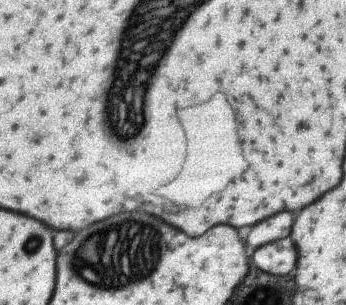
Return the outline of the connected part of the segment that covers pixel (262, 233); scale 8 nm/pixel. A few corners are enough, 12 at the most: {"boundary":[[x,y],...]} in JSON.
{"boundary":[[279,212],[251,226],[245,242],[250,253],[285,238],[293,218]]}

